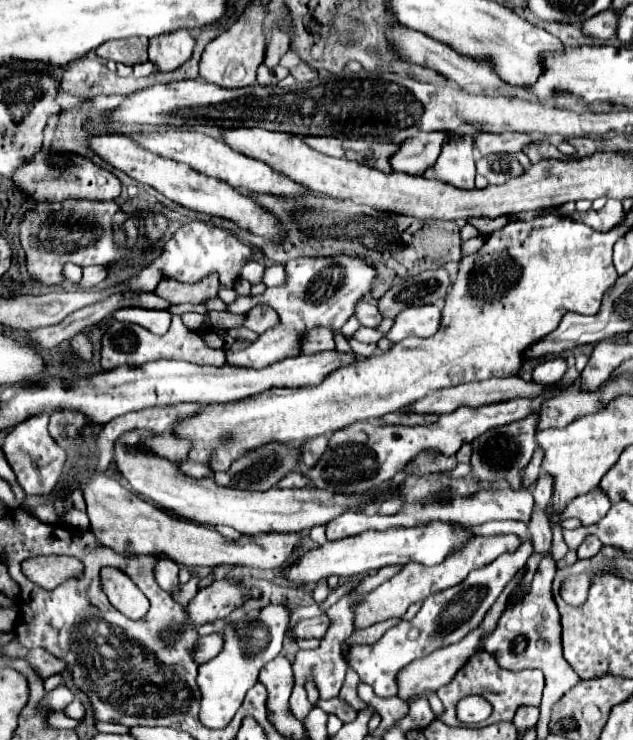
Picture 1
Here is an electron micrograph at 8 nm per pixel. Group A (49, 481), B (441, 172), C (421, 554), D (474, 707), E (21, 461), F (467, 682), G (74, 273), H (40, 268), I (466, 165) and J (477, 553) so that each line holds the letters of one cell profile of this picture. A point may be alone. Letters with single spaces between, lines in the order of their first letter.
A E
B I
C
D
F
G
H
J

